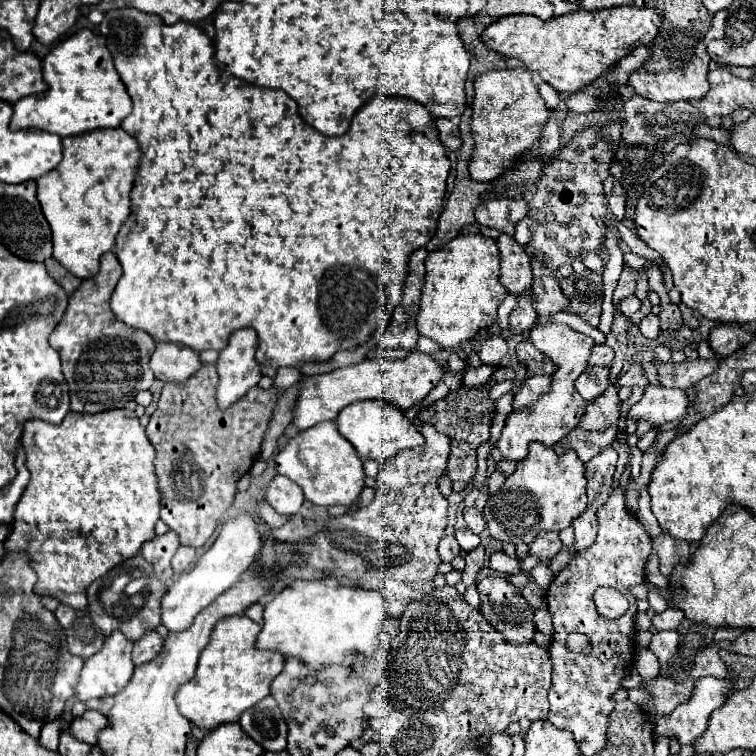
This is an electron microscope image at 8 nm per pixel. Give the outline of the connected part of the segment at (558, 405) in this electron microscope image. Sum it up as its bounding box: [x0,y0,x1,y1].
[495,322,593,462]

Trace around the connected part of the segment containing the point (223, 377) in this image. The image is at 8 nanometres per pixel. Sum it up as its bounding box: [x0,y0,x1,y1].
[217,328,263,408]

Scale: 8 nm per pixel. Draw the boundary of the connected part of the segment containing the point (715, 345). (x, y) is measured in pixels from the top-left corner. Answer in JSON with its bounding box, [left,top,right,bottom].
[709,322,753,358]

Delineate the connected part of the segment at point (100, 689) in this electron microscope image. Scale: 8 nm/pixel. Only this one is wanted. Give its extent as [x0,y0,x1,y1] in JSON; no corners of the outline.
[77,632,133,702]

